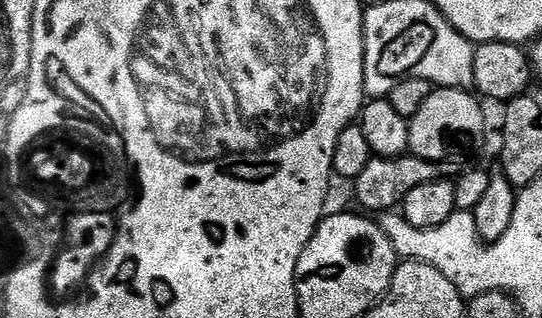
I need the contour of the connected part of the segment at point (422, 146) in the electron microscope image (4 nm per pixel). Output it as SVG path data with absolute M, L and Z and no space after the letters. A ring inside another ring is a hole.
M435 88L434 93L428 95L428 99L420 106L420 111L409 118L413 156L422 157L425 161L445 161L453 154L450 152L454 145L458 149L480 148L486 137L486 117L482 114L481 103L473 92L465 89Z

